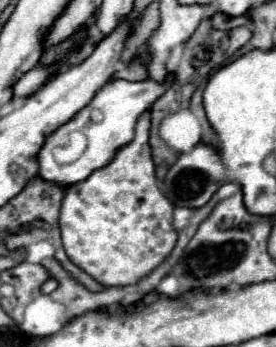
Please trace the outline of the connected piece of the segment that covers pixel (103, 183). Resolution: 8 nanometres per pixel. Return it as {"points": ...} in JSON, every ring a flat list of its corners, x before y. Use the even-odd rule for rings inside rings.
{"points":[[150,111,142,113,134,141,122,147,110,165,64,191,59,216,64,251,104,287,134,285,172,253,178,239,178,233,167,228,173,223,174,204,158,189,148,137]]}

